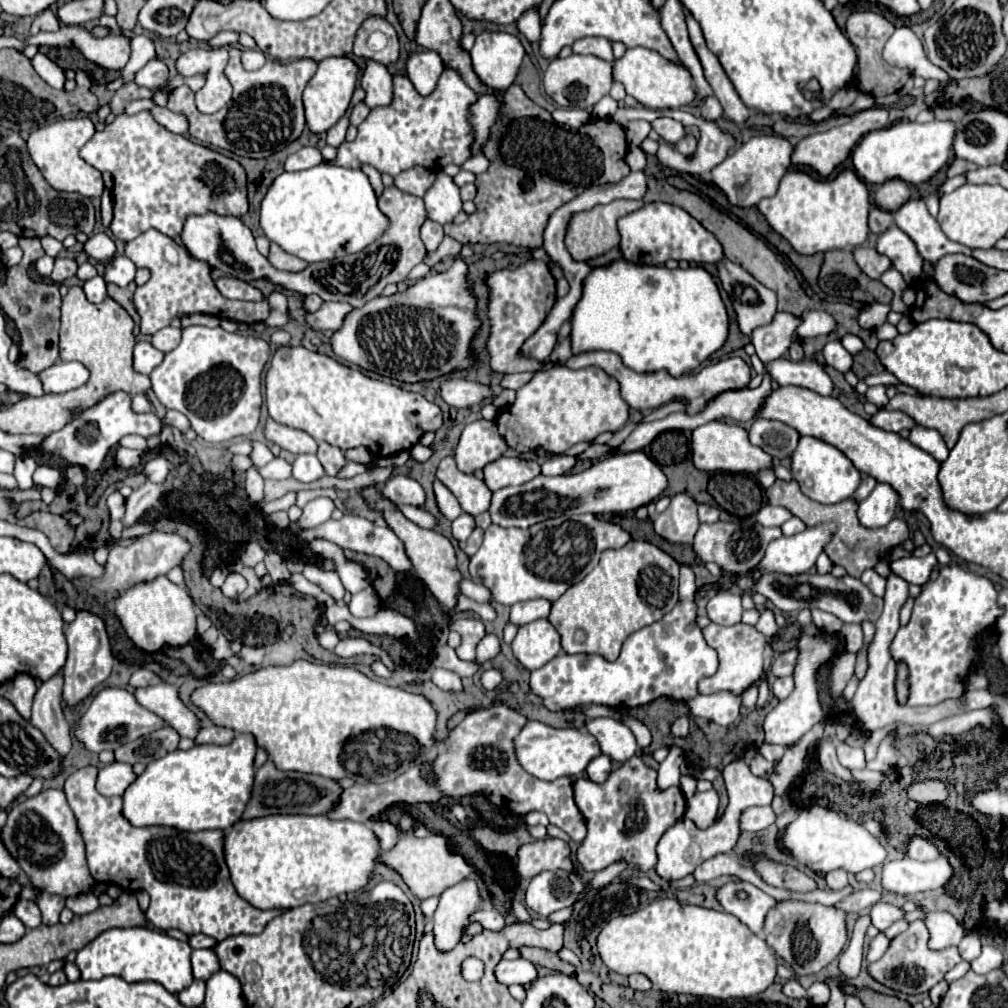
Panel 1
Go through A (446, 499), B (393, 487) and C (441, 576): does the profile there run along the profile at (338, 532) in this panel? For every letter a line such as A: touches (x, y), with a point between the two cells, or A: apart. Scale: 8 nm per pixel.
A: apart
B: apart
C: touches (403, 545)

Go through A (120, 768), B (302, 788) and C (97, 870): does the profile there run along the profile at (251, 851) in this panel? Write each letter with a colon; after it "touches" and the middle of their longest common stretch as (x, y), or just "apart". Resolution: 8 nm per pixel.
A: apart
B: touches (283, 813)
C: touches (235, 888)

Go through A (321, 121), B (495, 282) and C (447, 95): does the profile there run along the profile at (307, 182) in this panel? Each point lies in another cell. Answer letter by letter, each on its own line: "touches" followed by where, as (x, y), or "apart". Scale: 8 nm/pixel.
A: apart
B: apart
C: touches (344, 167)

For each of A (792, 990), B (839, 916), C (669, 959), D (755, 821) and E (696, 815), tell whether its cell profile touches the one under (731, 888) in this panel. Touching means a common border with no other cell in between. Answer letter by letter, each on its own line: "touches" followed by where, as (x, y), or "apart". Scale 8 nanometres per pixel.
A: apart
B: touches (765, 916)
C: touches (739, 921)
D: apart
E: apart

